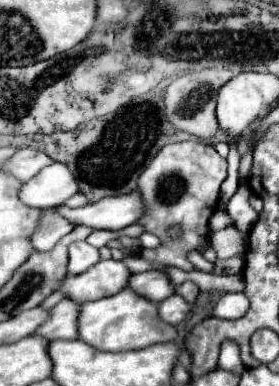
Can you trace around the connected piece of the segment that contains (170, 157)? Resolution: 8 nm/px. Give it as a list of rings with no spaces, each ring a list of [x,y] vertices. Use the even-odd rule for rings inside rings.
[[[180,141],[162,147],[154,161],[138,177],[138,193],[142,195],[146,205],[146,213],[138,219],[138,223],[144,227],[144,231],[154,233],[162,241],[158,249],[142,251],[142,257],[150,261],[172,261],[170,265],[192,271],[188,253],[210,243],[212,231],[208,221],[218,207],[220,185],[224,179],[226,163],[222,163],[222,157],[212,145],[200,141]],[[172,225],[178,225],[182,229],[182,235],[176,241],[166,235],[168,227]]]

